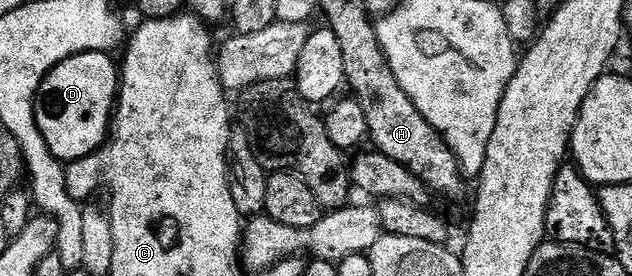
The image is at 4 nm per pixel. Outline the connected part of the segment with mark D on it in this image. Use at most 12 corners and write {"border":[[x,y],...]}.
{"border":[[109,52],[54,66],[35,118],[57,160],[105,143],[119,87]]}

